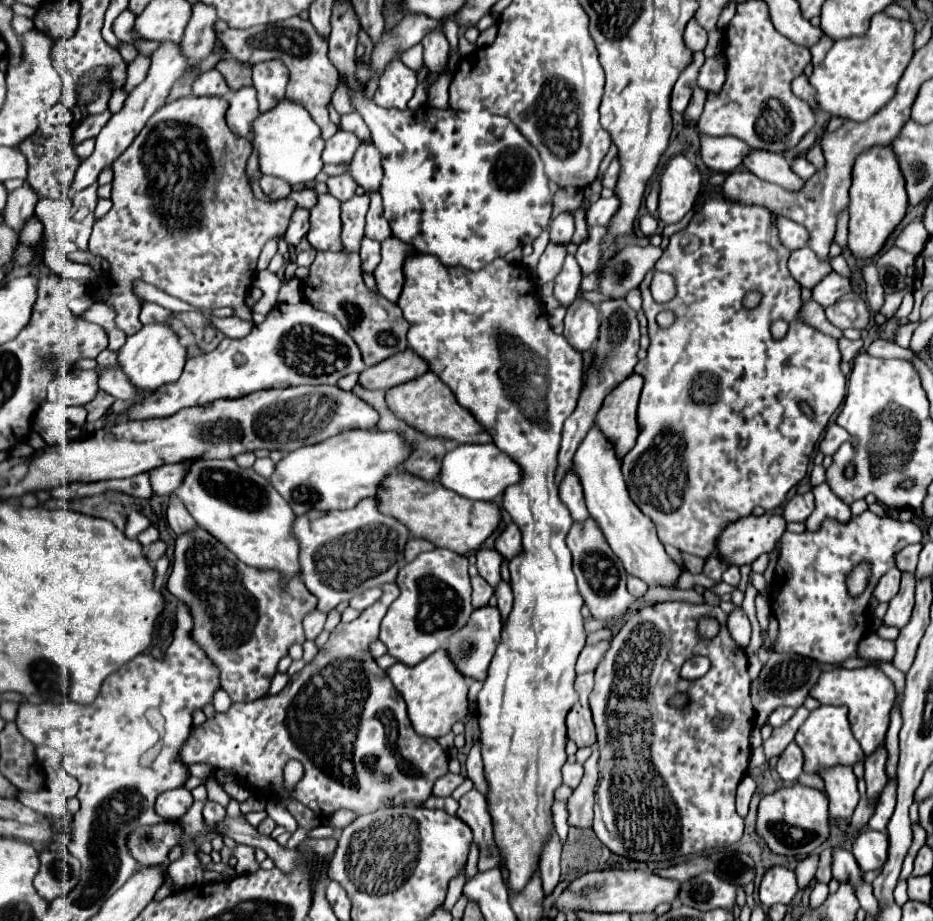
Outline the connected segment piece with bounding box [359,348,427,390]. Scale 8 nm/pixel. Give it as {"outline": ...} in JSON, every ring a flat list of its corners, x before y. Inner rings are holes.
{"outline":[[407,348,405,352,397,352,397,356,389,356,389,360,381,360,381,364,365,368,359,374,359,384,367,390,387,390,425,372,427,364,411,348]]}

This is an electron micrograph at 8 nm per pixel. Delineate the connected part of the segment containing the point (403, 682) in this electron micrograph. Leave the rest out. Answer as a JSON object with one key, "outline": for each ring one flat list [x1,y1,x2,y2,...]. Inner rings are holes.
{"outline":[[445,648,437,650,433,656,429,656,429,660,417,664,417,668,407,668,405,664,397,662,387,670,387,674,395,684,395,688,401,692,401,696,405,698,409,718,417,734,429,738,441,738,451,732,451,726,455,722,465,722,469,678,455,668]]}

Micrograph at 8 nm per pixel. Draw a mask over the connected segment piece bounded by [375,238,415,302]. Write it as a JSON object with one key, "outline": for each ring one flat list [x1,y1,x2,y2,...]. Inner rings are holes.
{"outline":[[389,238,385,240,385,244,381,244,383,258,375,270,375,280,377,280,381,296,385,296,391,302,397,302,403,290,403,282,405,282,403,264,411,256,411,252,415,250,397,238]]}

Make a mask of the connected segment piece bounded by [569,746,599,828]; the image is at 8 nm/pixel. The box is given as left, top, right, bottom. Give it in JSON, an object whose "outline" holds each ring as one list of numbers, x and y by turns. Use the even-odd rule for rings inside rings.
{"outline":[[593,748,591,758,585,762,585,776,569,798,569,826,589,828,593,822,593,796,597,786,599,748]]}

